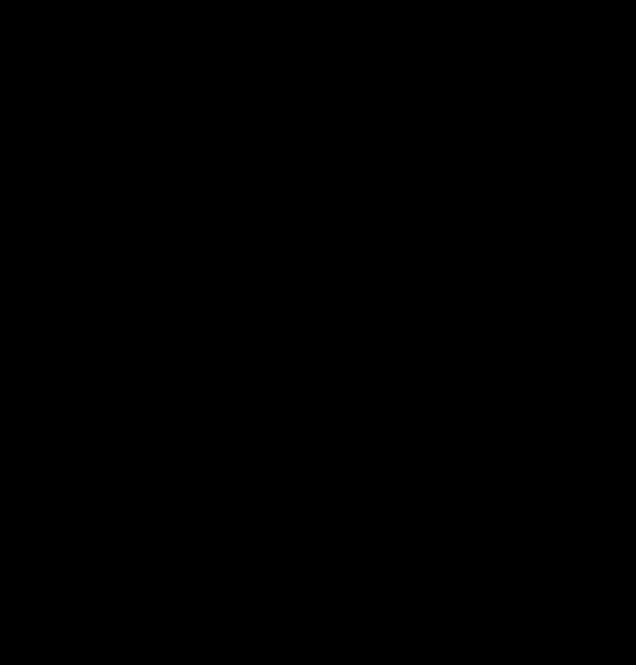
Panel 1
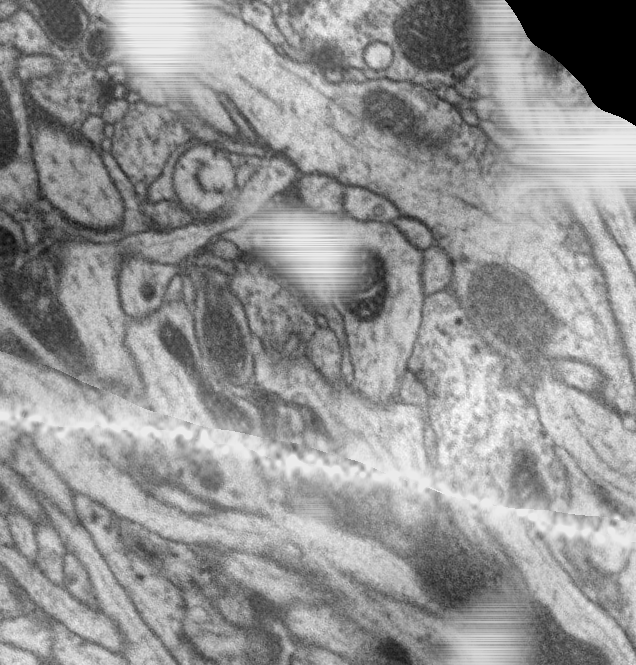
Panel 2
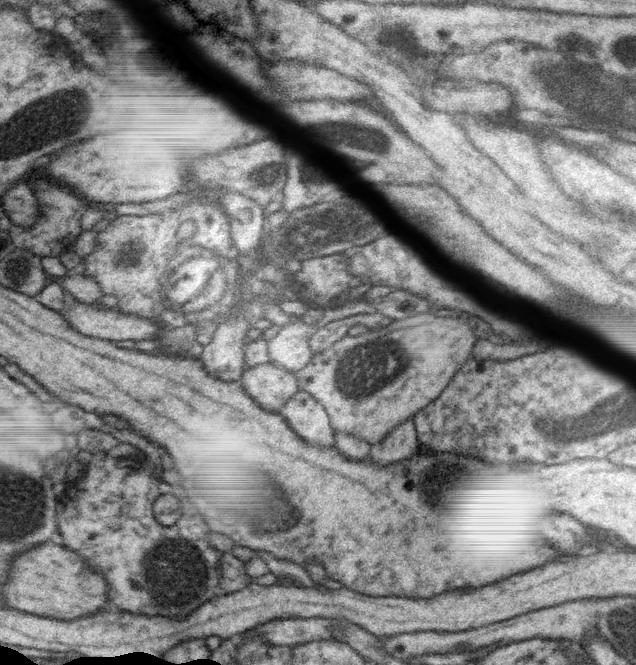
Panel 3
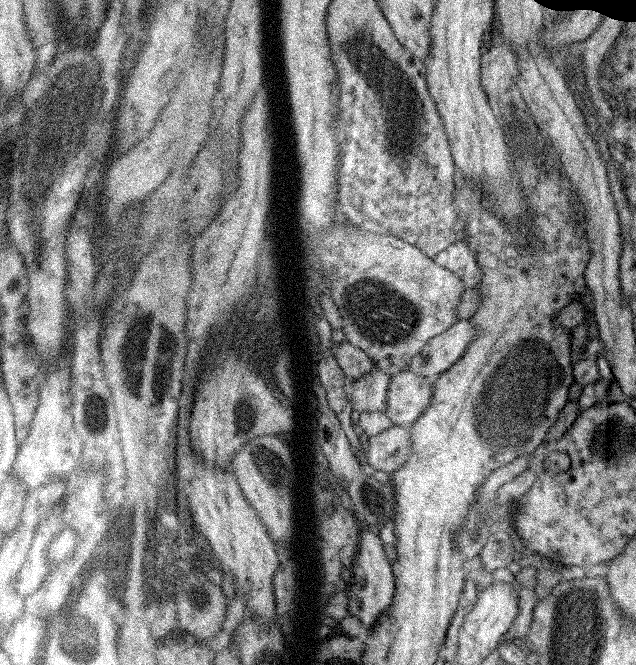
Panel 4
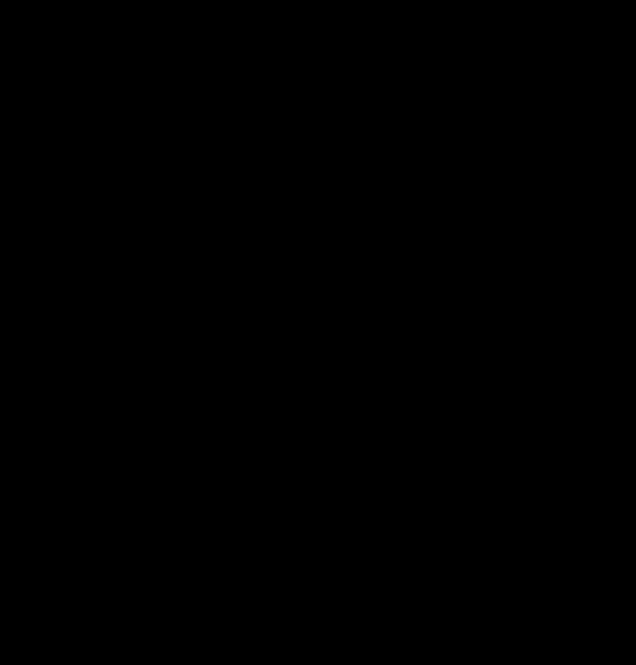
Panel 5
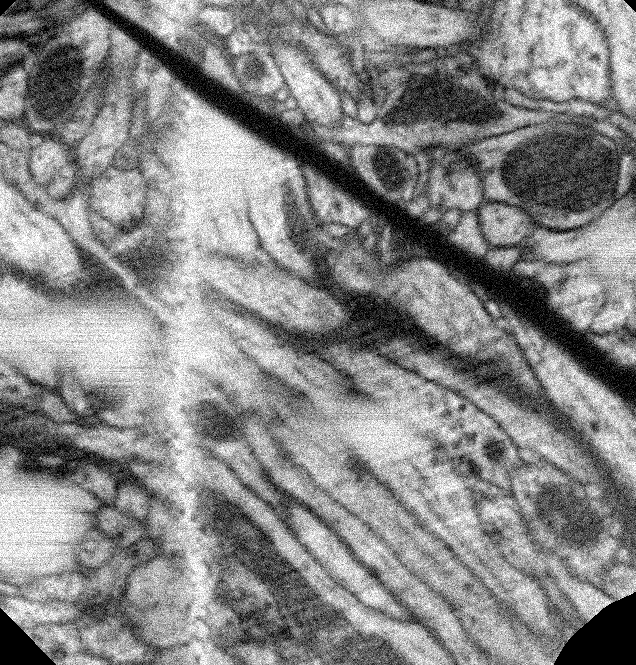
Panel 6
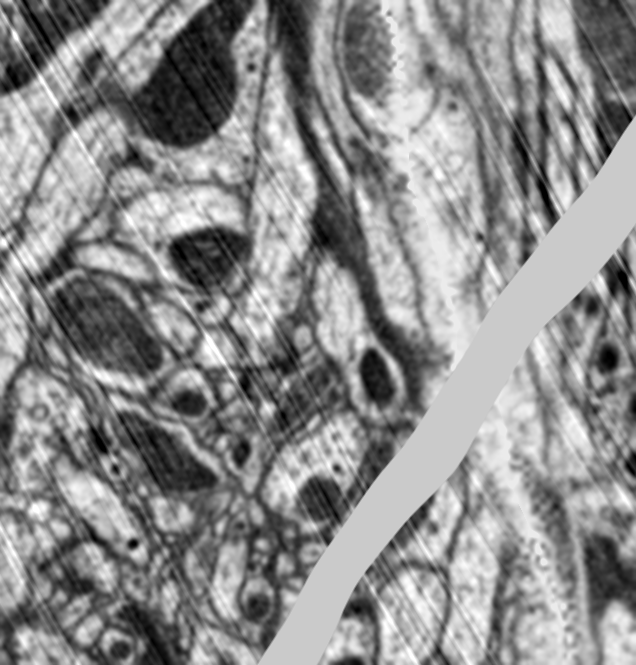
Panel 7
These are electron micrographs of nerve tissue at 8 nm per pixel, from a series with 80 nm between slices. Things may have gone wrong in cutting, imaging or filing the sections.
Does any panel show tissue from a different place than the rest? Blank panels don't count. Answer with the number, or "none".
none

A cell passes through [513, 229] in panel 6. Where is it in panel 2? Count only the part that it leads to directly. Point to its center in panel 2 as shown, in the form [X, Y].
[318, 193]

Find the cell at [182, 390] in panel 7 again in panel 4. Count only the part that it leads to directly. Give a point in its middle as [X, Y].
[386, 452]

